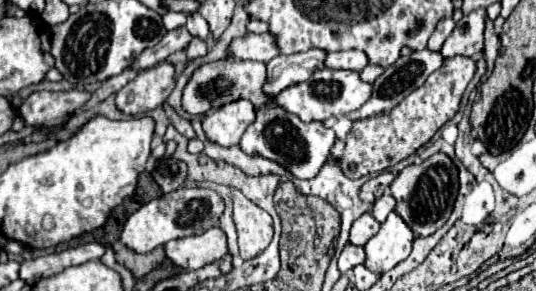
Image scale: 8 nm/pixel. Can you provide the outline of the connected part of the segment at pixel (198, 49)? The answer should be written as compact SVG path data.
M196 36L192 38L192 42L190 42L188 48L186 48L186 56L188 56L188 58L196 58L196 56L202 56L202 54L206 54L206 52L208 52L206 42L204 42L204 40L198 40Z

